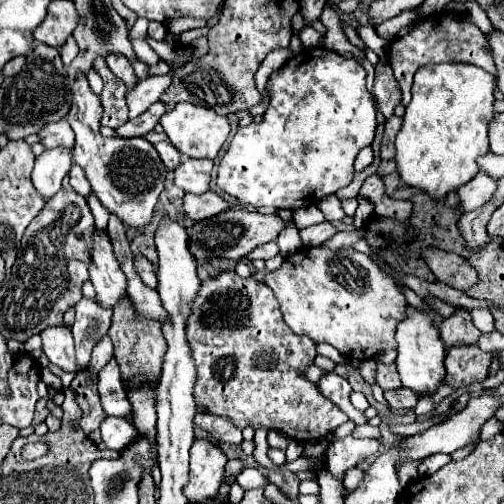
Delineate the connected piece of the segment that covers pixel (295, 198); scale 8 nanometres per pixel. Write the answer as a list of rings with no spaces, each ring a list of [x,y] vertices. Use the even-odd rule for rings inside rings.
[[[315,47],[315,49],[303,49],[301,53],[297,53],[293,59],[289,59],[279,71],[273,71],[273,75],[269,77],[269,89],[271,89],[271,103],[269,103],[269,109],[267,113],[263,115],[263,121],[261,123],[251,123],[247,125],[243,131],[237,131],[233,141],[229,143],[223,159],[219,161],[219,173],[217,173],[217,185],[231,197],[239,199],[241,203],[247,203],[247,205],[253,205],[253,207],[263,207],[263,205],[271,205],[271,207],[277,207],[277,209],[289,209],[289,211],[295,211],[303,205],[309,205],[309,203],[319,203],[323,197],[327,195],[333,195],[337,193],[341,187],[349,185],[351,179],[353,179],[353,161],[357,157],[357,153],[371,145],[373,139],[375,139],[375,127],[377,127],[377,109],[375,109],[375,99],[371,95],[371,91],[367,89],[367,71],[357,63],[357,61],[349,61],[349,59],[343,59],[339,53],[333,53],[333,51],[327,51],[323,47]]]

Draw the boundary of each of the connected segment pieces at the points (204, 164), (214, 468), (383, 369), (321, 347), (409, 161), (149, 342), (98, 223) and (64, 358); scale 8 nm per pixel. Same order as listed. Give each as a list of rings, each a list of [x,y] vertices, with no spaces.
[[[185,159],[175,169],[175,185],[185,189],[187,193],[205,193],[211,181],[211,159]]]
[[[197,439],[191,445],[189,459],[189,485],[185,487],[185,497],[191,503],[201,503],[213,499],[223,481],[225,453],[205,439]]]
[[[377,361],[377,373],[375,373],[375,381],[387,391],[387,389],[399,389],[401,381],[397,375],[397,369],[391,365],[385,365],[381,361]]]
[[[319,343],[317,345],[317,353],[323,355],[323,357],[329,357],[331,361],[335,363],[343,363],[343,355],[333,347],[333,345],[327,345],[327,343]]]
[[[445,63],[445,65],[425,65],[415,73],[415,83],[411,87],[411,103],[403,115],[403,127],[395,137],[395,163],[399,179],[411,187],[429,193],[433,201],[441,201],[447,193],[457,191],[461,185],[469,183],[477,173],[477,157],[489,153],[487,129],[495,115],[493,91],[495,77],[481,67],[467,63]]]
[[[127,295],[115,305],[113,309],[113,323],[109,329],[109,335],[115,345],[115,359],[121,369],[121,379],[133,379],[139,375],[145,375],[145,383],[141,387],[151,387],[157,397],[159,377],[161,377],[161,363],[165,357],[165,337],[161,335],[161,325],[157,321],[145,321],[133,315],[133,307],[127,299]]]
[[[95,193],[89,195],[87,203],[89,203],[91,213],[93,213],[93,217],[95,217],[95,229],[97,229],[97,231],[105,231],[105,227],[107,227],[107,219],[109,219],[109,211],[101,205],[101,201],[95,197]]]
[[[49,327],[41,333],[43,353],[47,359],[63,371],[75,371],[75,347],[73,335],[67,327]]]

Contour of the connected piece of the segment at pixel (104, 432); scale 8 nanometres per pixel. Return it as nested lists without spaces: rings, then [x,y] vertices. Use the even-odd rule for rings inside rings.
[[[107,417],[101,423],[101,437],[103,443],[113,449],[113,451],[125,451],[125,447],[129,447],[129,443],[133,443],[139,435],[137,429],[131,421],[127,421],[125,417]]]

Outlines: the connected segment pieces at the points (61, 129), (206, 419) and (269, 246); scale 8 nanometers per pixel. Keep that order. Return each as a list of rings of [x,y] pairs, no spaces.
[[[65,119],[55,121],[55,123],[47,123],[39,131],[39,135],[43,137],[43,145],[48,149],[64,146],[72,150],[74,146],[75,134]]]
[[[197,415],[197,423],[201,429],[209,431],[217,441],[221,443],[241,443],[243,441],[242,431],[239,431],[229,419],[225,417],[217,417],[217,415]]]
[[[271,241],[271,243],[265,243],[265,245],[257,247],[257,249],[253,249],[253,253],[249,253],[247,259],[249,261],[255,261],[255,259],[263,259],[265,261],[265,259],[271,259],[275,255],[279,255],[279,245],[275,241]]]

